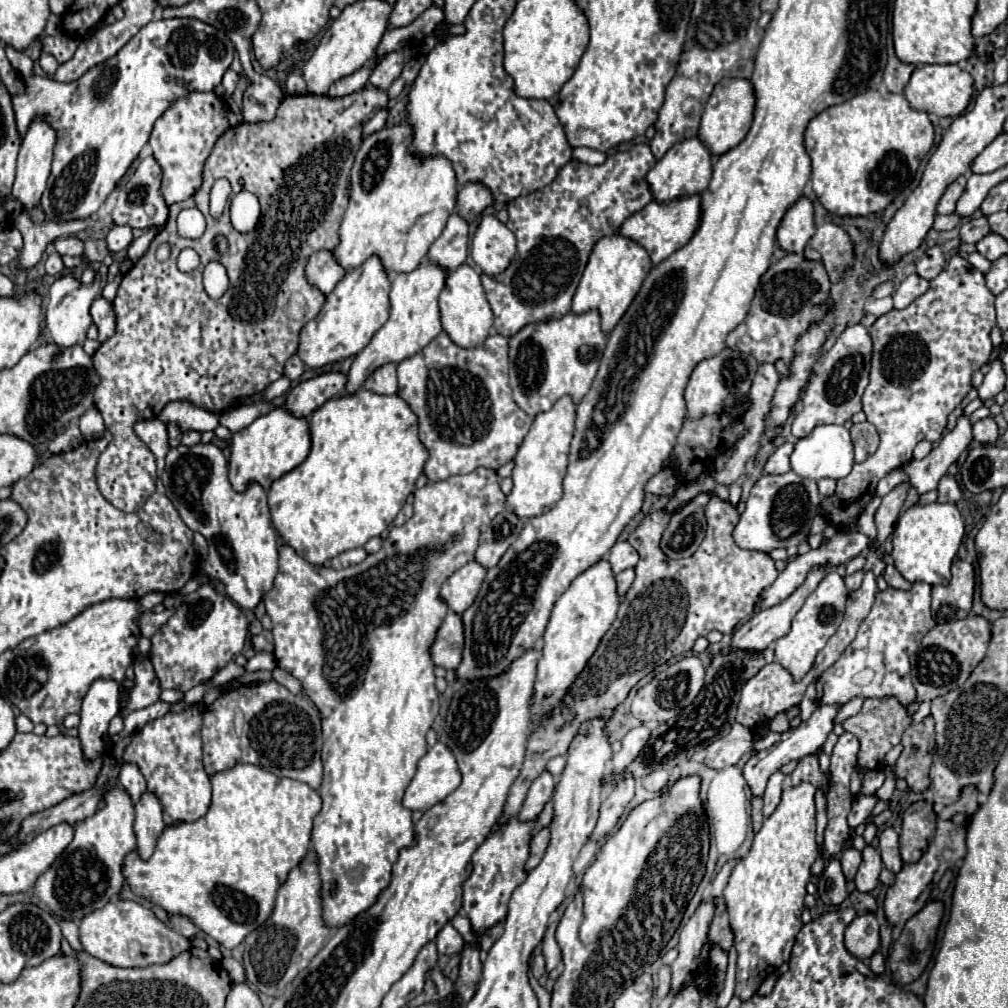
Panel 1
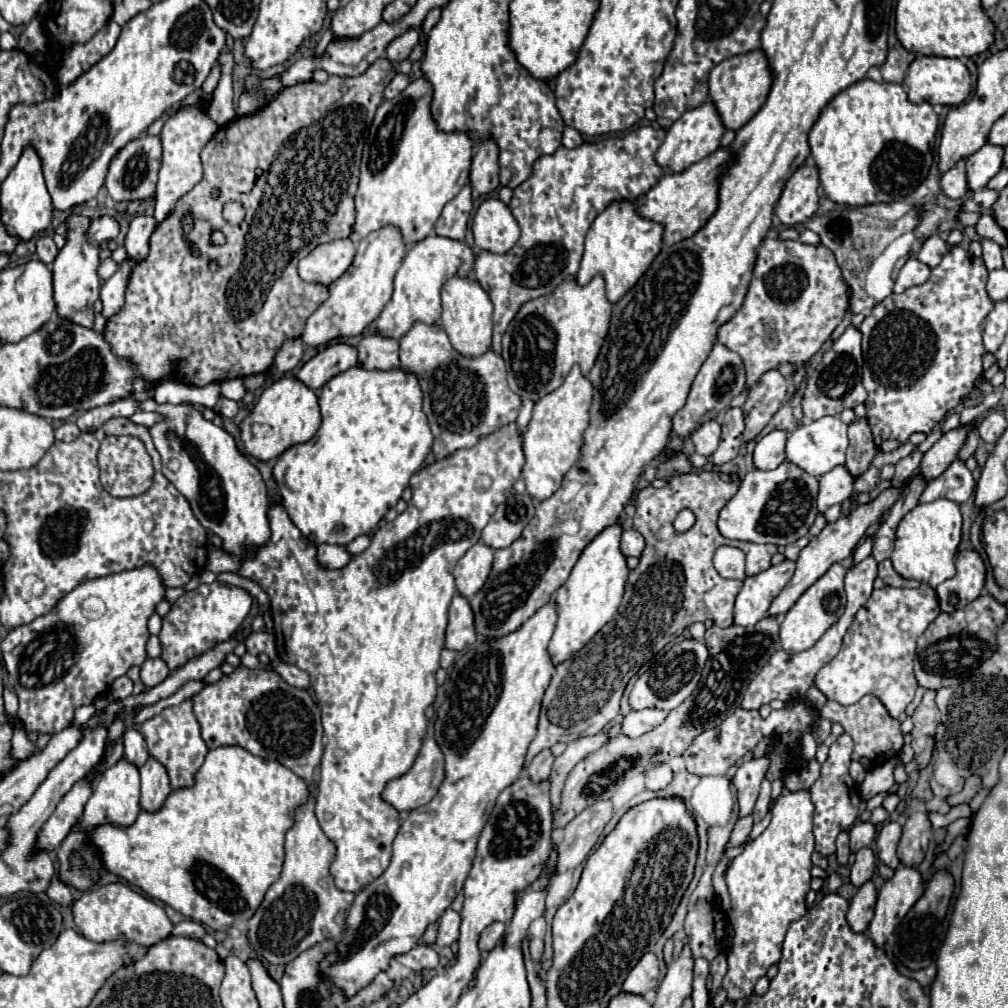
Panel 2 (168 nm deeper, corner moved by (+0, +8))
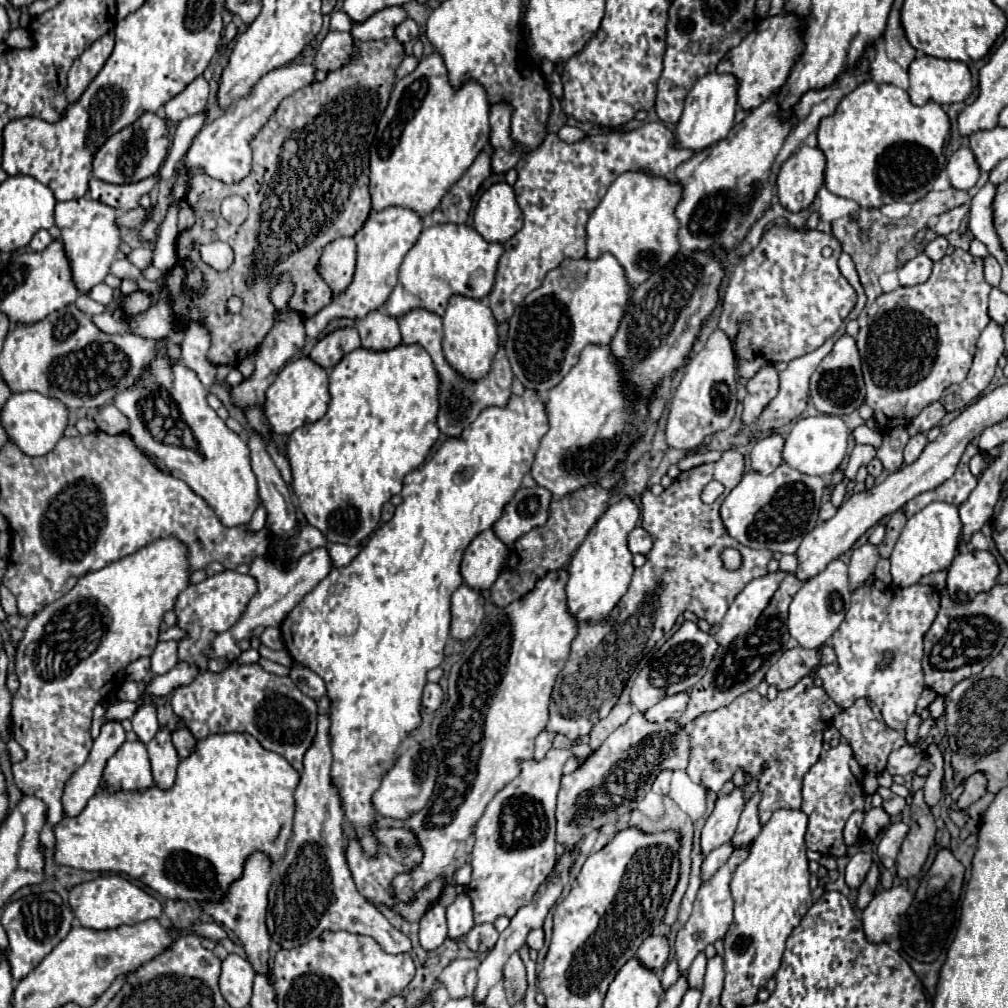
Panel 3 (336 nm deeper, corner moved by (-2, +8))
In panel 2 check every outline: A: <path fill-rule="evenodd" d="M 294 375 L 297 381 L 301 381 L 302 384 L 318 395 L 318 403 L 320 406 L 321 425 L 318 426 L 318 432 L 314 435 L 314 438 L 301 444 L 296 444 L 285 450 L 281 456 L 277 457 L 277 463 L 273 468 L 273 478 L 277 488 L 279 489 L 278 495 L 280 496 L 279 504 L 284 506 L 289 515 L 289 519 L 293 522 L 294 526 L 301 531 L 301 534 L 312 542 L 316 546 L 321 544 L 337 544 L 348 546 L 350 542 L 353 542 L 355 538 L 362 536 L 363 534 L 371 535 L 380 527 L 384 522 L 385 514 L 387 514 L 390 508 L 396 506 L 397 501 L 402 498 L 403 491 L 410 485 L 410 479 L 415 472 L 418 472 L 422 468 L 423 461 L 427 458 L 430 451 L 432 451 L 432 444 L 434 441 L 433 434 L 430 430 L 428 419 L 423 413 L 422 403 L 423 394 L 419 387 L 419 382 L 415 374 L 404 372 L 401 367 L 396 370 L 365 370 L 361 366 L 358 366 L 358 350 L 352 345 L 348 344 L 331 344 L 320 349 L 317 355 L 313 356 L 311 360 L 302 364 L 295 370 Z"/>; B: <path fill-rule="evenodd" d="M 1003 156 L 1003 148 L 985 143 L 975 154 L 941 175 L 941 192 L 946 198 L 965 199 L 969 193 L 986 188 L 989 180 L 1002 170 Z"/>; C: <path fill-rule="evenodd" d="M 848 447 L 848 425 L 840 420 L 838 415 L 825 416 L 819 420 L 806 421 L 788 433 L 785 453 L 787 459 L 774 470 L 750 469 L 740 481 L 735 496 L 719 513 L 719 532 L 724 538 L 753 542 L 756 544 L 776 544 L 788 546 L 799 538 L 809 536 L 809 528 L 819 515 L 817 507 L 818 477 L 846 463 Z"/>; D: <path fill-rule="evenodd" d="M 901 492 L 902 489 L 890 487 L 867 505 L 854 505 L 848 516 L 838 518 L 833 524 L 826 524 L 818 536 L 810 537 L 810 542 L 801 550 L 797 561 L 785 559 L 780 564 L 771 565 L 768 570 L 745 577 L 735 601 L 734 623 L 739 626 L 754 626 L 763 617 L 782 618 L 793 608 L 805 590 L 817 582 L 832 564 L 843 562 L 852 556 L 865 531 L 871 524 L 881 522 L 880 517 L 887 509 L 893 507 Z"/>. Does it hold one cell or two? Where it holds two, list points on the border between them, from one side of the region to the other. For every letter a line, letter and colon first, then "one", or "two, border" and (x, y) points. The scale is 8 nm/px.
A: two, border (357, 366), (349, 367), (334, 375), (317, 393)
B: two, border (966, 159), (965, 179), (969, 192)
C: two, border (786, 461), (795, 463), (817, 477)
D: two, border (796, 561), (793, 574), (765, 610), (766, 616)

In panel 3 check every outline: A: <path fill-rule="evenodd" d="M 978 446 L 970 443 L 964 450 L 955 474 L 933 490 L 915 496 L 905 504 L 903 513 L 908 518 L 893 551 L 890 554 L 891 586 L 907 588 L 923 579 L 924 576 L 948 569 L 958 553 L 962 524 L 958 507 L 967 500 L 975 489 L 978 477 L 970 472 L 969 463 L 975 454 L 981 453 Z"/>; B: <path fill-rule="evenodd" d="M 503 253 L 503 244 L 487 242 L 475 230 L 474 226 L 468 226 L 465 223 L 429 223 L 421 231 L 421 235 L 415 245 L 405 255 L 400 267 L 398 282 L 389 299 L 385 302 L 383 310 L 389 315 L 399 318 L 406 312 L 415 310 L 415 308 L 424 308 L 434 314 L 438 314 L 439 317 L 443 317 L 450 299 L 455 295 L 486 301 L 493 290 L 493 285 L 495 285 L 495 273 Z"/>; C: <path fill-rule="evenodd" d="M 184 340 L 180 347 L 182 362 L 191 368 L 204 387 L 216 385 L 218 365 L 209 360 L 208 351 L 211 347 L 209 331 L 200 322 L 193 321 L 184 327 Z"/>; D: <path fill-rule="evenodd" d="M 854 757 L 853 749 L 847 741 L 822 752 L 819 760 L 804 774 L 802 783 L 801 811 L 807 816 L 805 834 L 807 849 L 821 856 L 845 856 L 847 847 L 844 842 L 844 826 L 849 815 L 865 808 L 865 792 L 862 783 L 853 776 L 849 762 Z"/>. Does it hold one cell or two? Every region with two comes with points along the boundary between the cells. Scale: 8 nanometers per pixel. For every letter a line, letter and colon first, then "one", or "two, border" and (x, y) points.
A: two, border (958, 506), (947, 501), (936, 500), (928, 503), (908, 518)
B: one
C: one
D: one

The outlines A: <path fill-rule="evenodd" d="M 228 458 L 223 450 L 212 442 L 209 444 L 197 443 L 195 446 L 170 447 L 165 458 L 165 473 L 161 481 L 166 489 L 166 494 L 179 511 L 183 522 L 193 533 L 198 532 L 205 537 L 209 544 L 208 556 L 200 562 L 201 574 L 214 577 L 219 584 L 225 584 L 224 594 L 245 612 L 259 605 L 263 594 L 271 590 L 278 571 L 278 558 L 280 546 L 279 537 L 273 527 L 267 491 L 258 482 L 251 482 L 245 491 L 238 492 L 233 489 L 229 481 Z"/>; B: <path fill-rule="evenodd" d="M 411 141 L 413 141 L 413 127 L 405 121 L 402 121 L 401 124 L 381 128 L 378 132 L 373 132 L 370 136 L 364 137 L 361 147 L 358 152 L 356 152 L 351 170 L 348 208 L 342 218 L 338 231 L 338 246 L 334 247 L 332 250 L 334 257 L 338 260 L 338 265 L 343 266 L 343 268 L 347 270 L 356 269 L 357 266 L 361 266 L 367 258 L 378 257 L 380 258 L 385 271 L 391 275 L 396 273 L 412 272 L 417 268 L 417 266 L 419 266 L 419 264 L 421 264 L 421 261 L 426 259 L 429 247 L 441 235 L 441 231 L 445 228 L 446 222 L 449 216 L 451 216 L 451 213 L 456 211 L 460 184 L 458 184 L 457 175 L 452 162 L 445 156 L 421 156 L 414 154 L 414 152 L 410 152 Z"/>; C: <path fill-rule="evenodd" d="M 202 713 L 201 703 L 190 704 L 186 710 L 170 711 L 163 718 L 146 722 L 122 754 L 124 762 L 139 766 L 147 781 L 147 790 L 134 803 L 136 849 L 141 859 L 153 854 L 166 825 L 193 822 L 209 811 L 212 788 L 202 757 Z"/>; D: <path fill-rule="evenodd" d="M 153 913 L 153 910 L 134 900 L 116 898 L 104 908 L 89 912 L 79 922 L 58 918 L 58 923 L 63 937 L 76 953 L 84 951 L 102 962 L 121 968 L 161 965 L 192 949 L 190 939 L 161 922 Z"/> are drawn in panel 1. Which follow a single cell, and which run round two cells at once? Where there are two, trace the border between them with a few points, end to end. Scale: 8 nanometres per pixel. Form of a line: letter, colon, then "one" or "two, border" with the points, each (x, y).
A: one
B: one
C: two, border (147, 790), (149, 789), (160, 801), (162, 817), (166, 824)
D: two, border (78, 922), (78, 938), (82, 950)

